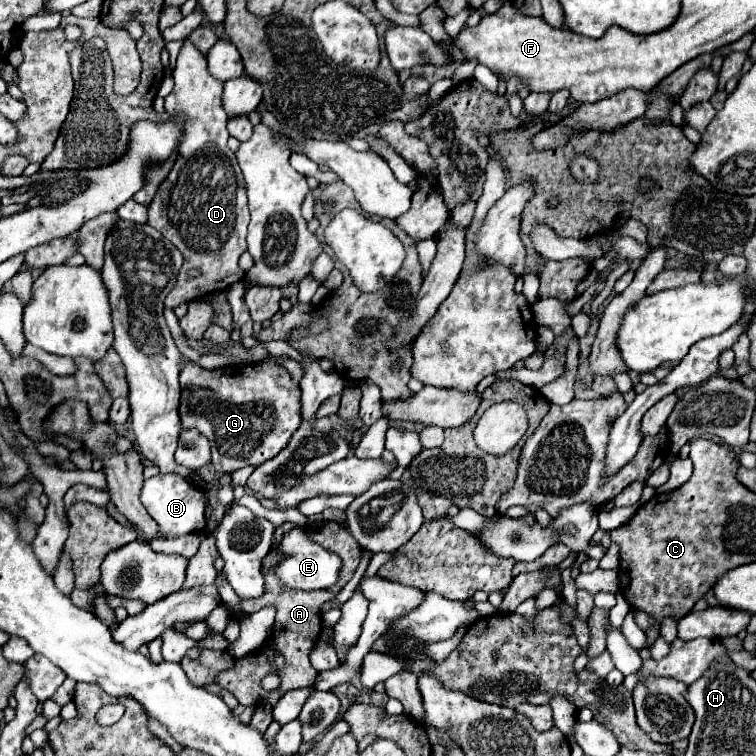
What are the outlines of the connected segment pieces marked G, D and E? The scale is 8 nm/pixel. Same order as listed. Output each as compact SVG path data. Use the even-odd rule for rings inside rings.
M188 362L180 370L182 402L180 420L186 428L200 428L212 444L212 464L224 472L244 466L260 466L280 454L292 432L300 428L298 386L286 368L272 364L234 364L216 370L204 370Z
M188 40L178 54L172 78L176 86L166 96L164 108L168 114L180 114L184 118L184 134L170 174L148 204L148 224L162 232L184 256L176 286L166 296L166 308L222 292L244 278L238 258L246 252L246 226L250 222L244 178L234 152L226 146L230 136L226 130L228 116L220 104L224 82L208 76L206 56L200 56ZM190 268L198 268L202 274L190 280L186 278Z
M284 522L282 526L278 526L272 548L274 550L280 548L280 552L286 554L286 558L276 568L276 576L280 576L284 586L300 588L300 590L318 590L336 584L340 572L340 558L334 552L328 552L318 544L312 544L308 536L304 536L304 530L300 526L294 526L292 522Z

